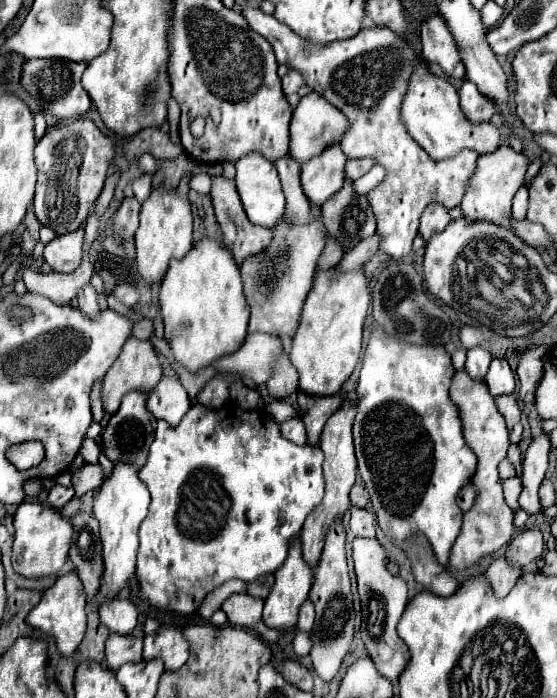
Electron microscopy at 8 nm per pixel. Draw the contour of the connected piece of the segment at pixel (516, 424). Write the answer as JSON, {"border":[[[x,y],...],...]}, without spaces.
{"border":[[[512,394],[508,396],[498,396],[496,398],[496,408],[506,420],[506,428],[510,432],[510,444],[518,444],[522,436],[522,424],[520,424],[520,408],[518,402]]]}

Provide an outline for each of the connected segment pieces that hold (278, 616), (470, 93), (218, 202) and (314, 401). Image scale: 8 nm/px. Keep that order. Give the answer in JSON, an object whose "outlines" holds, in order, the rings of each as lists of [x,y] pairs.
{"outlines":[[[[298,538],[290,540],[290,544],[288,544],[288,558],[282,564],[280,572],[276,572],[274,578],[276,578],[274,586],[272,586],[266,602],[264,602],[264,618],[262,620],[264,620],[264,624],[268,628],[288,630],[288,628],[294,628],[296,612],[298,612],[300,604],[308,598],[308,592],[310,592],[310,586],[312,586],[312,568],[308,566],[308,562],[302,556],[302,546],[300,546]]],[[[472,82],[462,84],[460,106],[462,106],[462,112],[468,116],[468,120],[472,120],[472,122],[490,122],[492,110],[496,110],[492,100],[488,96],[480,94]]],[[[224,176],[214,178],[210,196],[214,202],[216,220],[224,234],[224,246],[232,252],[238,264],[246,256],[252,256],[268,246],[268,240],[272,240],[272,232],[248,222],[234,180],[228,180]]],[[[298,390],[298,406],[300,406],[300,416],[306,426],[308,434],[308,444],[316,446],[320,440],[320,432],[326,424],[326,420],[338,410],[342,404],[342,396],[310,396]]]]}

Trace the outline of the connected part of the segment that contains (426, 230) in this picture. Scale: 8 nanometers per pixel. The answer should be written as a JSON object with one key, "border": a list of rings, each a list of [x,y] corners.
{"border":[[[432,202],[422,212],[422,218],[420,218],[420,234],[422,234],[422,238],[428,240],[428,236],[432,236],[436,232],[442,232],[448,226],[448,222],[450,222],[448,210],[442,204]]]}

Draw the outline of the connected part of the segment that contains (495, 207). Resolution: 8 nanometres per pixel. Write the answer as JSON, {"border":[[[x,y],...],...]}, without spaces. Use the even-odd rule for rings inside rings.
{"border":[[[502,144],[496,152],[492,152],[492,156],[480,156],[476,172],[470,180],[468,192],[464,194],[464,200],[460,202],[464,218],[470,222],[488,220],[488,222],[500,224],[500,220],[504,220],[504,216],[510,216],[508,208],[510,208],[512,198],[518,192],[518,188],[524,186],[524,176],[526,176],[528,164],[530,164],[530,160],[524,154],[514,152],[506,144]]]}

